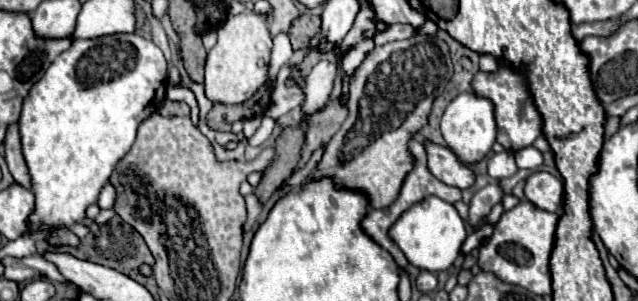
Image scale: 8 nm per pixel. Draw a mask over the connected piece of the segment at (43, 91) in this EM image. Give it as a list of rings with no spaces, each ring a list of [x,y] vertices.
[[[138,34],[74,40],[72,46],[54,60],[54,64],[24,100],[18,122],[22,152],[32,176],[32,192],[36,196],[36,210],[30,216],[30,228],[38,228],[40,224],[60,226],[60,230],[52,234],[48,242],[72,246],[78,244],[78,238],[64,230],[64,226],[84,220],[86,206],[96,202],[98,192],[108,182],[114,166],[132,148],[138,126],[162,106],[166,98],[166,82],[168,70],[162,50],[152,40],[146,40]]]

